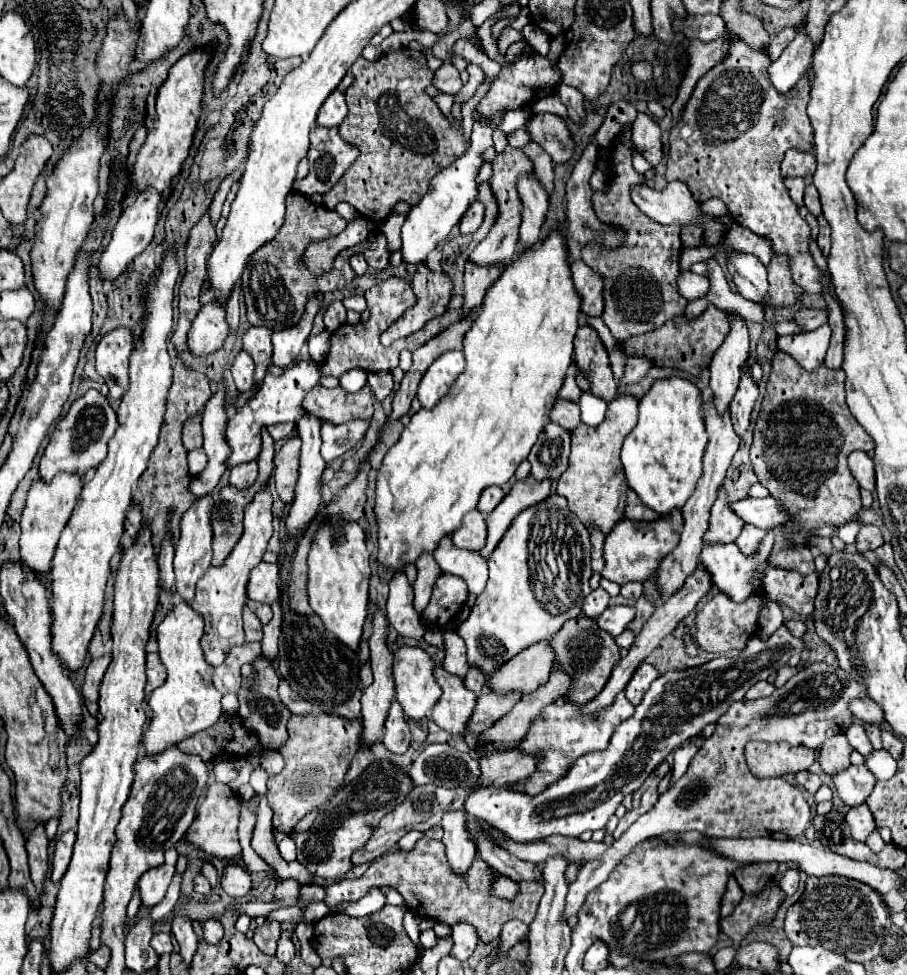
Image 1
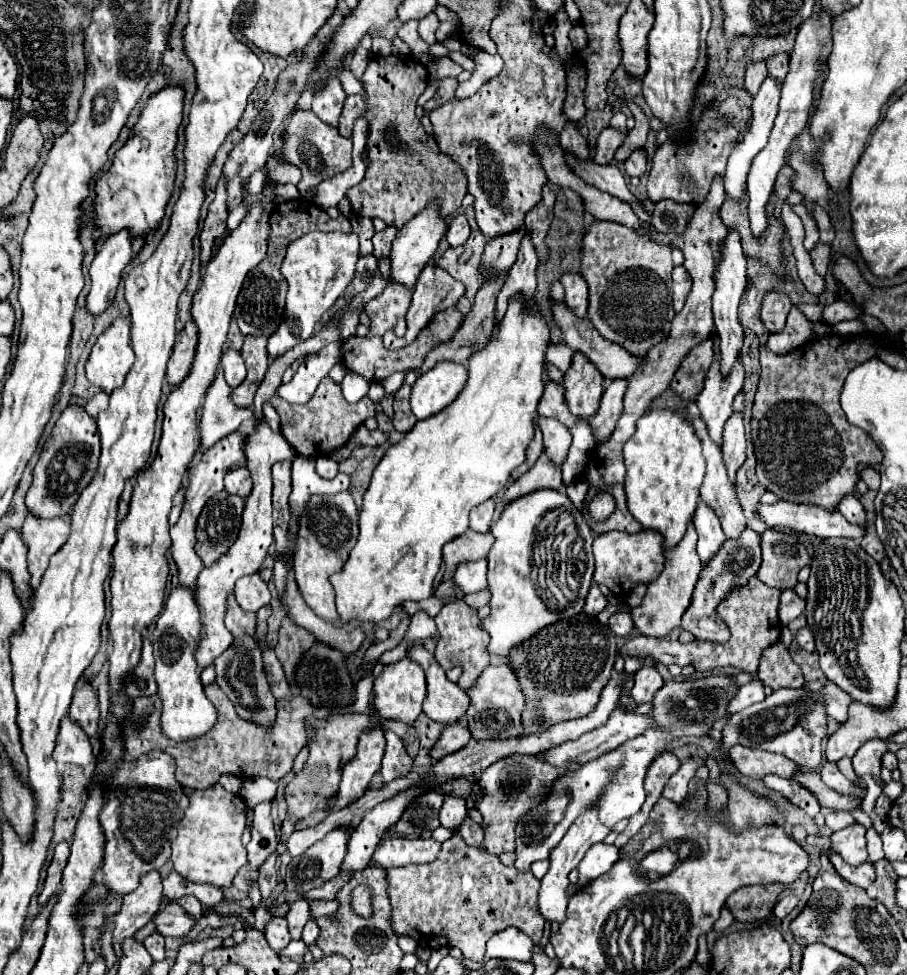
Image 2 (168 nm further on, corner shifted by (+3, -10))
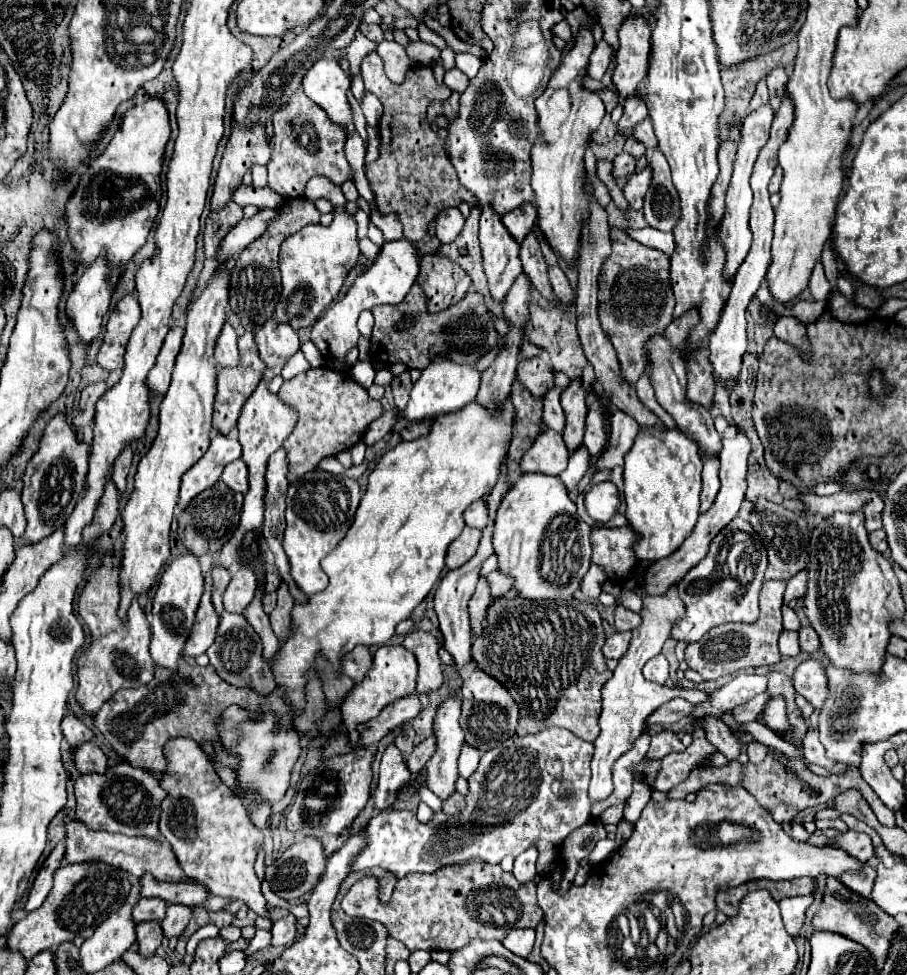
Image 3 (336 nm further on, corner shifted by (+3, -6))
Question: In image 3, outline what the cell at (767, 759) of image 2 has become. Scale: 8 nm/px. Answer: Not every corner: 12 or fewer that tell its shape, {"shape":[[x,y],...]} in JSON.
{"shape":[[715,716],[699,718],[707,740],[729,760],[739,754],[739,742]]}

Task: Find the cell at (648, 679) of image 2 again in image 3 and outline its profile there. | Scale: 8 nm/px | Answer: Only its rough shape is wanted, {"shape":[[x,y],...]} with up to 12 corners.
{"shape":[[665,656],[651,658],[643,666],[647,680],[663,684],[669,676]]}

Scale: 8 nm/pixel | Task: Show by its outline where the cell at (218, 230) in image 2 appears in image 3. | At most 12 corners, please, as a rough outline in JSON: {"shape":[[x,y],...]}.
{"shape":[[239,126],[213,186],[211,210],[221,210],[255,164],[267,166],[265,126]]}

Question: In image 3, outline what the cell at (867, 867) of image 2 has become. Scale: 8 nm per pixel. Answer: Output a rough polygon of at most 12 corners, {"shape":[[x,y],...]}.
{"shape":[[875,870],[845,872],[841,884],[867,898],[875,880]]}

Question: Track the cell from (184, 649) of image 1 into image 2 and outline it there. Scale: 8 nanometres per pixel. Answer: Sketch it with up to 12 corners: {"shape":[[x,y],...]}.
{"shape":[[175,588],[153,630],[161,730],[175,742],[217,720],[195,652],[199,608]]}

